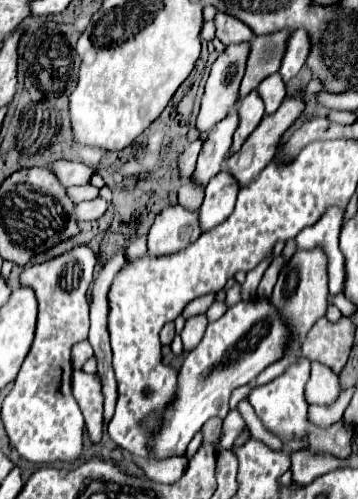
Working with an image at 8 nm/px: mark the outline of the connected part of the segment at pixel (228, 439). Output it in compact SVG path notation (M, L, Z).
M231 409L223 420L222 434L220 444L224 449L230 449L233 446L236 437L246 429L246 423L239 411Z

